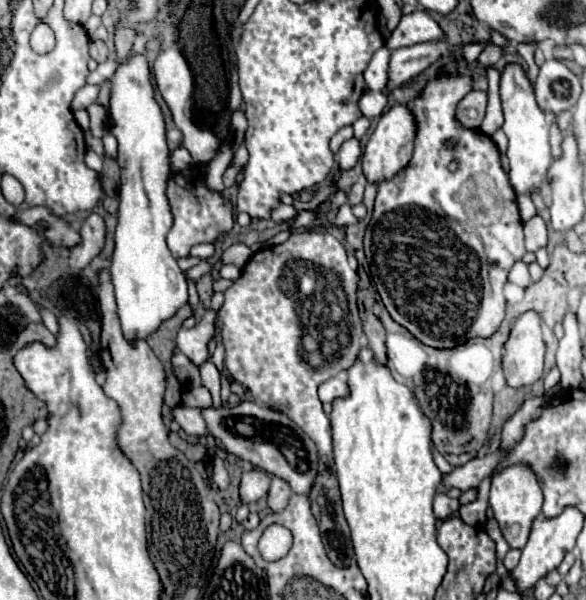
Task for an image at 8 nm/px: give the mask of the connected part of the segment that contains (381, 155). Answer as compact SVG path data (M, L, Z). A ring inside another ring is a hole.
M396 104L386 114L382 114L376 130L372 132L364 148L364 156L362 156L362 170L368 182L380 182L380 180L392 178L396 176L396 172L400 172L410 162L416 130L418 130L416 118L408 104Z

